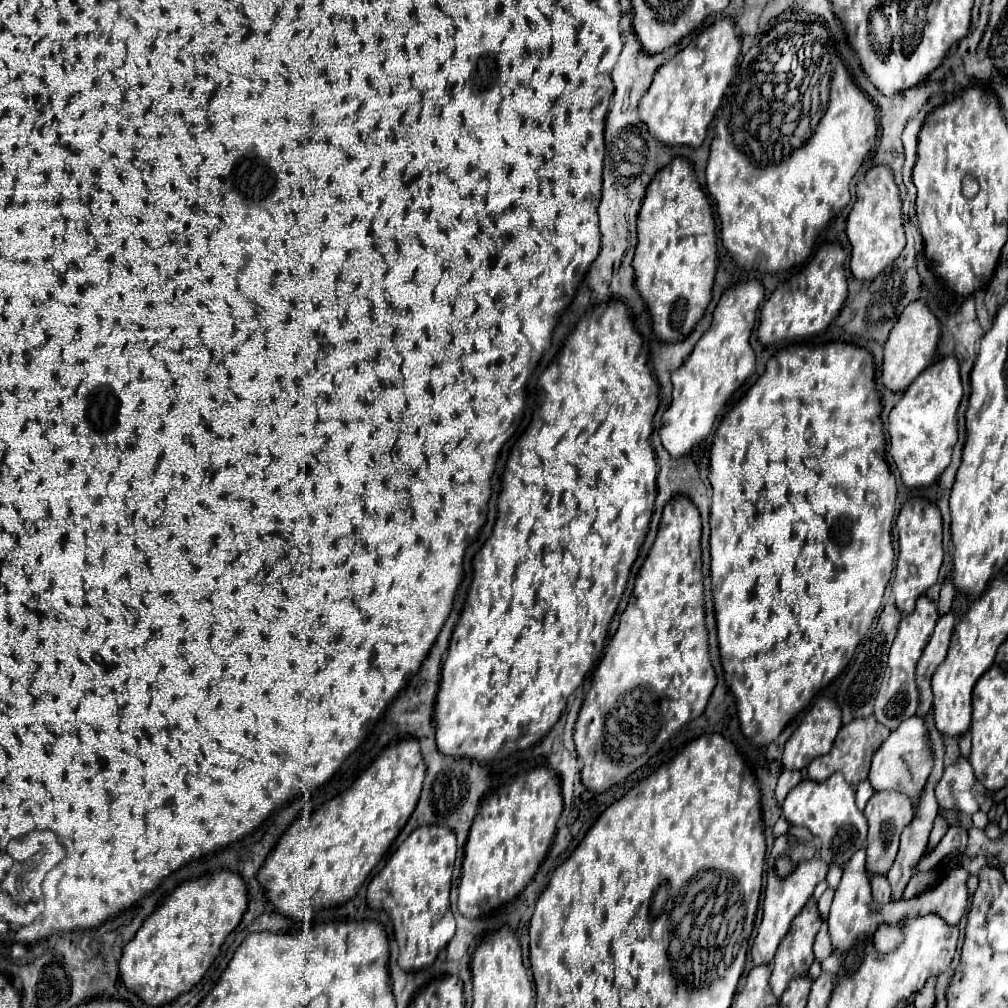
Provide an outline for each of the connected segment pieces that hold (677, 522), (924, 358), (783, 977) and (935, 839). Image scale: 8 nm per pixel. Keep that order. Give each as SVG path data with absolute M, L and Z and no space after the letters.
M678 496L664 506L660 530L646 562L642 564L628 608L620 616L620 626L604 648L602 658L592 672L590 690L584 696L574 742L582 760L582 782L594 792L604 792L628 774L638 770L656 754L664 742L688 720L698 718L716 686L716 674L708 654L708 630L704 612L702 550L700 550L700 514L690 498Z
M914 300L914 304L908 304L906 312L902 312L898 324L894 324L884 344L884 372L882 372L884 386L894 392L906 390L912 384L912 380L934 360L938 340L940 340L940 322L932 314L928 302Z
M810 898L806 902L806 908L792 920L790 932L782 938L782 944L778 946L778 952L772 960L772 976L770 976L770 988L776 998L782 996L788 982L806 972L814 960L814 936L822 924L822 918L818 914L816 900Z
M939 810L934 820L933 828L929 836L929 842L926 849L927 854L932 853L936 849L938 843L946 834L948 828L949 826L942 815L942 810Z

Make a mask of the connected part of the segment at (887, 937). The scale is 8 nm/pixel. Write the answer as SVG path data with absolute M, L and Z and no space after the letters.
M880 926L874 932L874 948L878 948L878 952L890 952L900 940L902 940L900 938L900 932L890 930L890 928L884 928L884 926Z

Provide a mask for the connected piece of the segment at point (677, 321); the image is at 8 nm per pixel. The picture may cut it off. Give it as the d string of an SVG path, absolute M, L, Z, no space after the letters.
M674 158L646 190L646 200L642 202L638 214L638 246L634 254L634 272L636 272L636 288L642 294L652 320L654 332L662 342L682 340L690 334L696 322L702 318L710 298L712 284L718 268L718 248L716 248L716 222L712 216L712 206L702 192L694 168L686 158Z

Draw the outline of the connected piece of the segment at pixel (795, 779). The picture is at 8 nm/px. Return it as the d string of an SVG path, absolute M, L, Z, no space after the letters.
M782 770L778 786L776 786L776 798L778 798L778 802L784 802L786 794L790 792L790 788L794 788L800 780L802 780L800 770Z

